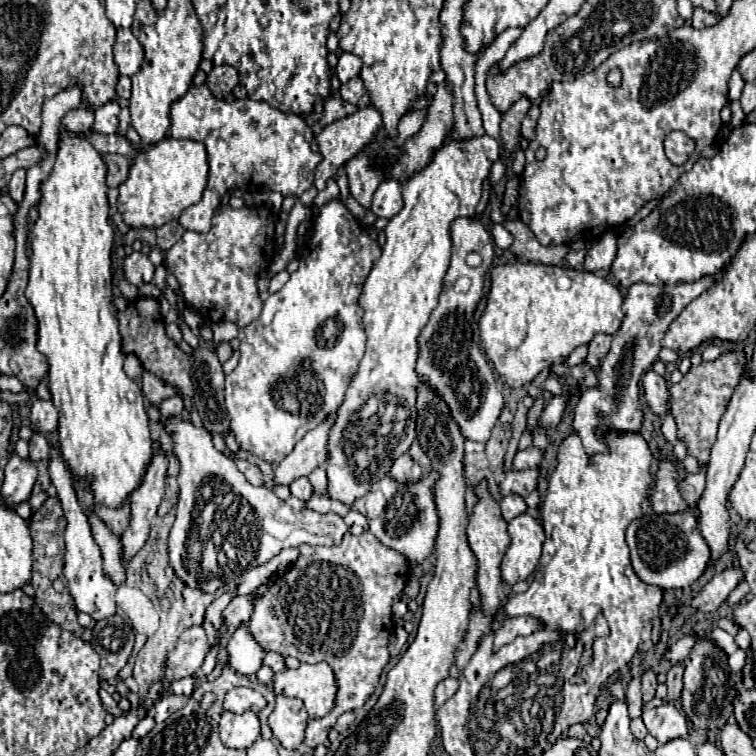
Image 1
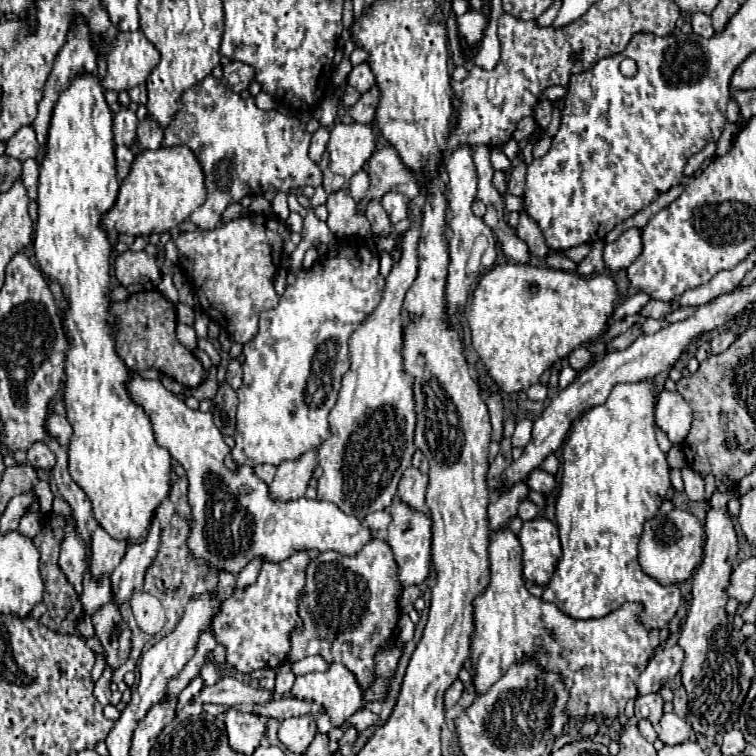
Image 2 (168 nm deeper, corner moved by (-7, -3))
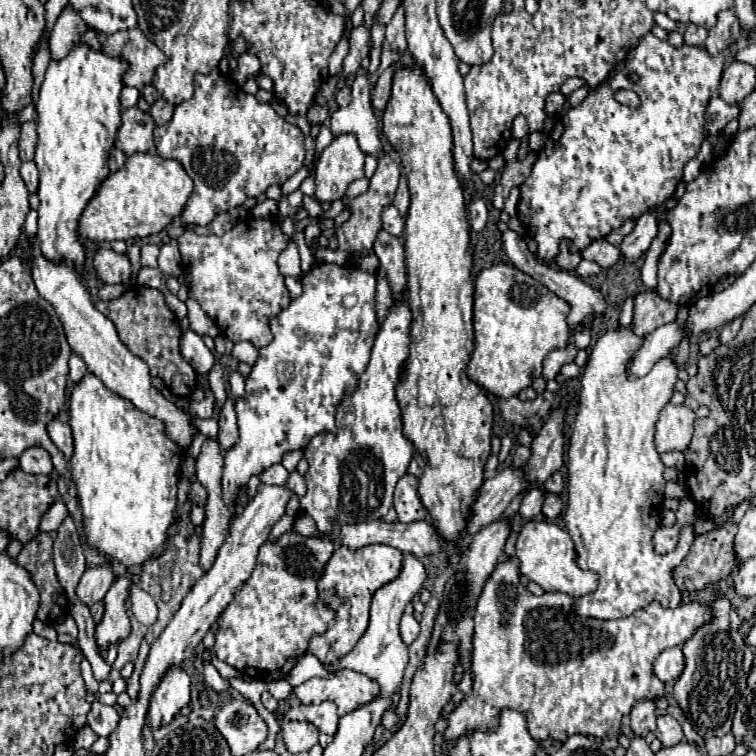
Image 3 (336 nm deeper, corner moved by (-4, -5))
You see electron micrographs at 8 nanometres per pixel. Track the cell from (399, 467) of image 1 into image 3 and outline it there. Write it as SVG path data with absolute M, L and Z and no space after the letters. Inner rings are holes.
M403 475L395 487L395 511L399 521L411 523L427 517L427 509L417 493L417 477Z

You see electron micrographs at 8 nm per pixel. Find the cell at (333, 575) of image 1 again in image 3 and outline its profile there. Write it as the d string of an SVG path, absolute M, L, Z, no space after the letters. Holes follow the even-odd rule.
M365 545L363 549L357 549L357 551L339 547L333 553L331 561L327 563L325 573L317 585L321 601L337 611L337 619L335 619L335 625L327 629L327 633L311 639L309 653L313 653L321 663L327 663L327 665L343 659L367 629L369 605L375 589L393 581L399 575L399 565L403 565L403 553L389 545Z

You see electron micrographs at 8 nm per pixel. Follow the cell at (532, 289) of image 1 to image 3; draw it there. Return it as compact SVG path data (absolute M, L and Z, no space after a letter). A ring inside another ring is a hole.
M497 263L483 269L475 279L473 293L473 331L475 349L467 367L467 375L473 383L497 397L513 397L521 389L531 387L531 381L541 375L541 363L553 349L563 349L569 343L571 329L565 321L569 313L569 303L551 293L545 285L537 283L533 277L515 269L509 263Z

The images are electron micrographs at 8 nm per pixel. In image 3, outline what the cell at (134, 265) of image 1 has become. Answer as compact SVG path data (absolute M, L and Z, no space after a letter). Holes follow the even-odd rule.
M99 249L93 255L93 267L103 283L127 283L131 277L129 259L113 249Z

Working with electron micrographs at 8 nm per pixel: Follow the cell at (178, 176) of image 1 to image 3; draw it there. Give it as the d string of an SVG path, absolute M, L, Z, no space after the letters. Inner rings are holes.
M135 153L127 157L123 169L117 169L107 179L101 181L97 193L87 203L81 213L77 233L81 239L91 239L95 243L109 243L115 239L141 239L163 231L171 219L175 219L189 195L193 191L193 181L173 159L161 159L151 153Z

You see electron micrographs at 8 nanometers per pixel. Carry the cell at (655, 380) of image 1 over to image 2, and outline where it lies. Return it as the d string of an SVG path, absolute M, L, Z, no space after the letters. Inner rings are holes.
M662 389L656 399L656 425L672 443L682 443L690 431L692 409L680 393Z

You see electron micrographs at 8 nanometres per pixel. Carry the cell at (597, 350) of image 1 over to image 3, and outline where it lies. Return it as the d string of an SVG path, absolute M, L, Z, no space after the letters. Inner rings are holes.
M643 291L635 297L635 317L633 327L637 335L653 333L665 323L673 323L677 317L677 305L663 301L657 291Z

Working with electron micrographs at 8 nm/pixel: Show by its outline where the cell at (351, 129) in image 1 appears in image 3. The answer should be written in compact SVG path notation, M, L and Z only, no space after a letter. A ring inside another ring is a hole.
M353 135L335 137L317 163L315 199L321 203L341 199L349 183L363 177L363 163L365 153Z

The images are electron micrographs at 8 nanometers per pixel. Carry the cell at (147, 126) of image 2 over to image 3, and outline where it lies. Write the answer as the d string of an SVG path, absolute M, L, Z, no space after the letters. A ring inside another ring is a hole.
M163 99L155 101L155 103L153 103L153 107L151 107L151 115L153 115L153 119L155 119L155 123L157 123L157 125L163 125L163 123L171 121L173 111L175 111L175 107L173 107L171 103L163 101Z

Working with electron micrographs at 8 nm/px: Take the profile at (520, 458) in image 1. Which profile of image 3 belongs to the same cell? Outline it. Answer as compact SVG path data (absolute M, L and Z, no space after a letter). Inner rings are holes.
M547 493L545 495L545 503L543 503L543 513L547 519L555 519L563 509L563 501L557 497L557 495L551 495Z

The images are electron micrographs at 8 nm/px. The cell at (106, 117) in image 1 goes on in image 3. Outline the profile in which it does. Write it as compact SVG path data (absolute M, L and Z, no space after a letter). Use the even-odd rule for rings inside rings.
M139 107L123 109L123 123L117 133L115 147L119 147L125 155L133 153L147 153L153 147L153 131L155 121L151 121L151 115L141 111Z

